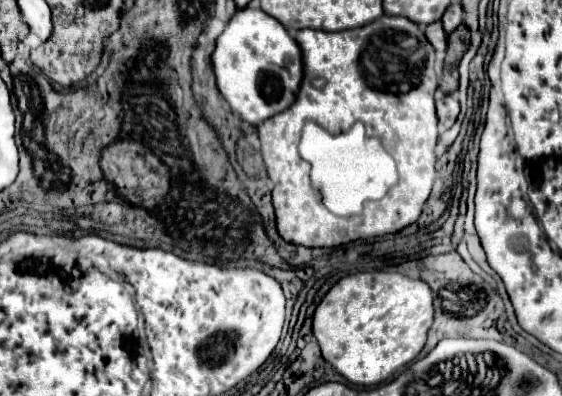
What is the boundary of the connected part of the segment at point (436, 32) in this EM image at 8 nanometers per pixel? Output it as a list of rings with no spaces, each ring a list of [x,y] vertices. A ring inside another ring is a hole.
[[[438,20],[438,22],[432,22],[430,26],[426,26],[426,38],[430,40],[430,44],[434,46],[434,50],[436,50],[436,56],[438,56],[438,60],[442,62],[444,60],[444,56],[446,56],[446,38],[448,38],[448,34],[444,32],[444,28],[442,28],[442,22]]]

